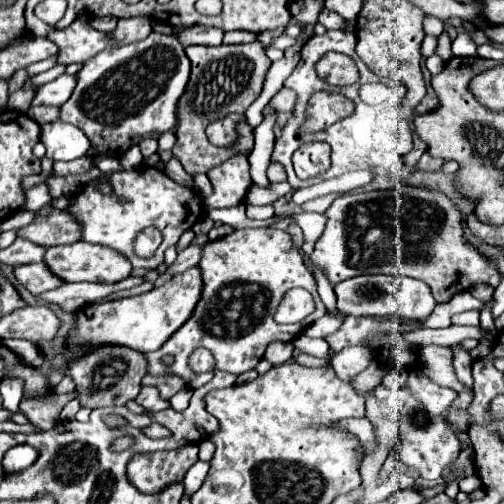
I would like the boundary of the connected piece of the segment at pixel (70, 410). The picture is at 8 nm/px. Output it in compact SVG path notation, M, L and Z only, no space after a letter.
M75 398L74 400L70 401L60 413L60 419L72 421L75 419L76 413L80 410L81 406L79 403L79 399Z

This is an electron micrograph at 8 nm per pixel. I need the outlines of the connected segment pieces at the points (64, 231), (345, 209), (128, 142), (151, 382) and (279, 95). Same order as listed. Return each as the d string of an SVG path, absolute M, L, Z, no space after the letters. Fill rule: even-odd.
M46 204L38 210L36 220L30 226L18 230L18 236L50 248L50 246L80 242L82 226L72 212L58 210L52 204Z
M406 186L406 194L394 190L344 194L334 200L326 216L326 230L312 252L312 260L332 284L364 274L400 274L424 280L436 304L450 302L452 296L478 284L492 288L500 284L496 262L466 244L460 210L436 188Z
M152 32L148 38L116 48L104 50L84 62L84 68L78 72L78 84L72 92L72 98L60 108L60 120L78 126L92 142L90 154L69 162L58 161L53 165L53 175L68 176L78 172L88 172L100 158L104 156L122 156L132 144L138 144L140 138L152 130L162 134L164 130L176 124L176 108L178 100L182 98L186 84L190 78L190 60L184 52L184 46L174 34L160 34Z
M146 374L142 378L142 384L144 386L156 386L160 390L160 396L164 400L170 400L178 390L182 390L186 386L186 382L182 378L178 378L176 374L166 374L166 376L152 376L152 374Z
M278 90L278 92L272 96L270 106L272 106L276 112L292 112L294 102L296 102L296 92L294 92L294 90Z

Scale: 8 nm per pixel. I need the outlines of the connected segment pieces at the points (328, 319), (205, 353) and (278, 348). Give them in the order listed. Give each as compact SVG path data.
M322 316L320 320L316 320L310 328L308 334L310 336L326 336L330 332L336 332L340 328L340 320L336 316Z
M205 348L196 349L189 358L189 365L193 365L192 369L197 369L197 363L202 363L203 367L215 369L215 360L211 353Z
M274 342L270 346L270 364L284 364L292 358L292 342Z

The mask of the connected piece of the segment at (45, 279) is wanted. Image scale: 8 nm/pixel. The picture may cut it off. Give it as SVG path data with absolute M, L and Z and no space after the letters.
M44 262L16 266L16 278L32 294L42 294L42 292L54 290L54 288L60 288L64 284L64 280L60 280L56 274L52 274Z

